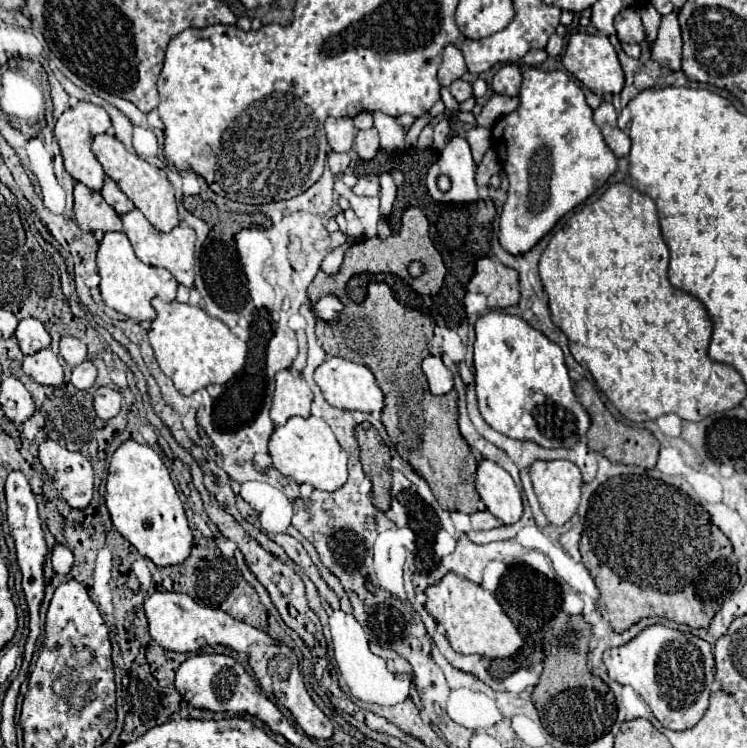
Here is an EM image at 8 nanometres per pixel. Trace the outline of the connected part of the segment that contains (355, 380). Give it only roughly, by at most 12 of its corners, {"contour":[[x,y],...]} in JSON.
{"contour":[[326,357],[314,373],[336,409],[380,413],[384,393],[366,365]]}

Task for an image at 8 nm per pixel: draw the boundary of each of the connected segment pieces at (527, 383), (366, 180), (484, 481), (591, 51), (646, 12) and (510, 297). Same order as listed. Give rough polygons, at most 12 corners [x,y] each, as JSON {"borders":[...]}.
{"borders":[[[520,317],[478,319],[484,421],[546,449],[590,417],[562,349]],[[360,177],[356,195],[378,197],[378,177]],[[484,459],[476,491],[504,525],[522,517],[522,495],[508,471]],[[574,33],[562,63],[598,97],[624,73],[604,35]],[[648,3],[642,9],[642,21],[648,41],[656,39],[660,13]],[[494,257],[476,263],[468,291],[490,309],[518,305],[518,273]]]}

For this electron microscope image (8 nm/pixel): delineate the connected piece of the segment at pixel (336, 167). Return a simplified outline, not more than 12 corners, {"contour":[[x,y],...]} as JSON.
{"contour":[[328,153],[328,167],[334,175],[348,169],[348,153]]}

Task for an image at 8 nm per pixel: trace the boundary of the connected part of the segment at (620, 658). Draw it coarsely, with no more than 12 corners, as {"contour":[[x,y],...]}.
{"contour":[[652,625],[608,649],[610,679],[672,731],[694,727],[716,671],[710,643]]}

